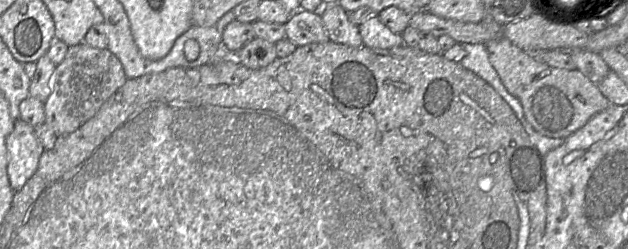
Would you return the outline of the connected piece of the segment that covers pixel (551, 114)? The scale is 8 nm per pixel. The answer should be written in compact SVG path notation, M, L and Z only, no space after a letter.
M497 38L486 44L491 65L496 70L506 90L516 97L523 108L524 116L532 128L551 138L566 138L582 128L595 114L610 106L598 86L579 70L566 70L545 64L538 55L525 52L506 38Z

